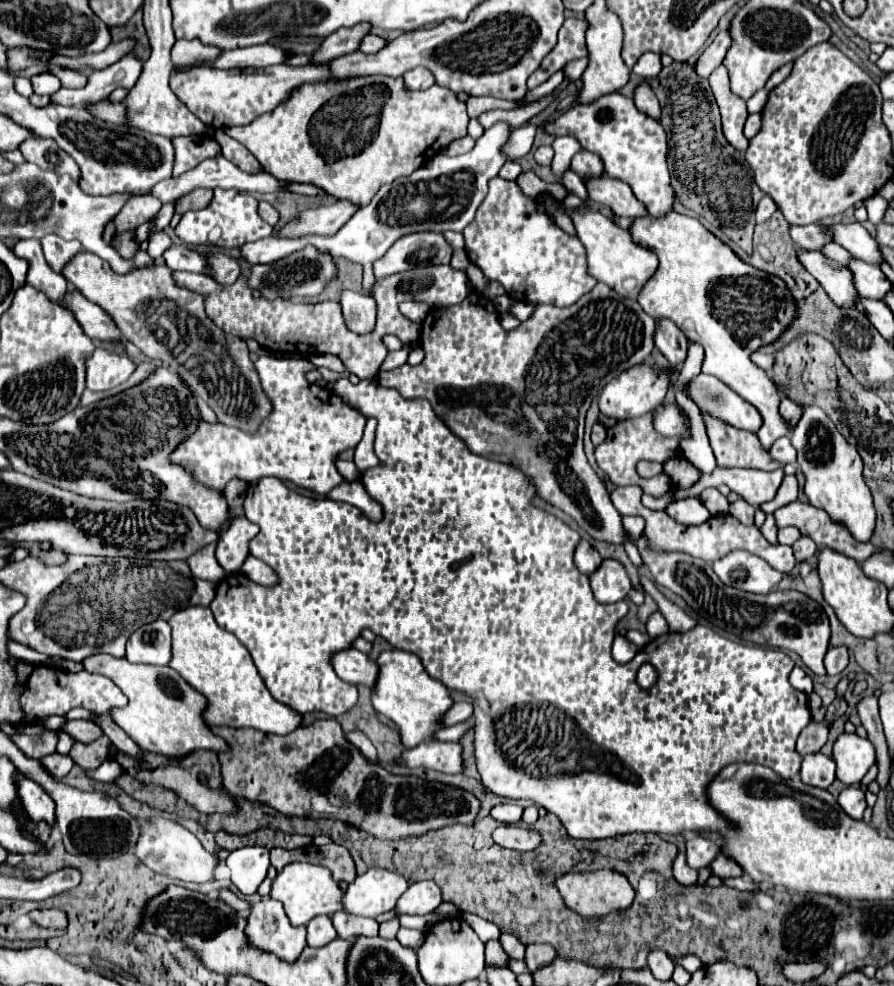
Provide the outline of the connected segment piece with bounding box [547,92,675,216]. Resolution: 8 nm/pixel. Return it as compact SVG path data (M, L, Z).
M617 92L605 94L595 102L577 104L563 112L553 124L547 126L547 132L555 136L573 134L581 142L585 150L591 150L601 156L605 164L605 172L611 178L619 178L627 182L647 208L651 216L667 214L673 206L673 188L671 188L671 174L667 168L667 138L661 124L639 112L631 98L625 98Z

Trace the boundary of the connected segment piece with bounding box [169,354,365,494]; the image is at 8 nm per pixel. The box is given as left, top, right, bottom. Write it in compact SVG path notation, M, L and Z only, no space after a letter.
M263 354L255 360L261 388L273 406L269 418L261 422L257 432L245 432L221 422L209 424L203 418L197 418L197 430L171 452L171 464L183 466L197 482L219 494L223 494L229 480L253 484L263 476L289 480L299 488L317 494L325 494L345 482L339 472L337 482L331 482L331 468L339 452L355 448L361 442L365 416L349 406L341 396L333 394L331 388L309 384L305 378L309 362L291 360L297 358L275 358Z

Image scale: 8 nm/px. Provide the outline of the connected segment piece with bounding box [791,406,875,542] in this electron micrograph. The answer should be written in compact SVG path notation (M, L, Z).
M803 406L803 416L797 424L797 428L791 432L791 444L797 448L797 464L805 476L805 488L803 492L807 494L809 502L821 510L825 510L829 514L829 518L837 524L843 524L851 536L857 542L869 542L875 530L875 508L873 508L873 498L871 492L863 480L863 462L861 456L857 454L857 448L851 446L841 434L839 430L833 426L831 418L823 412L817 410L817 406Z

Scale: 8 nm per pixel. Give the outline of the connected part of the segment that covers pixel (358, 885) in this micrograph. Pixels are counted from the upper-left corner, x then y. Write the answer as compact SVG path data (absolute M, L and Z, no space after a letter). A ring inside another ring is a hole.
M373 866L349 884L343 896L343 906L349 914L377 918L383 912L395 910L397 900L407 888L409 882L401 874Z

